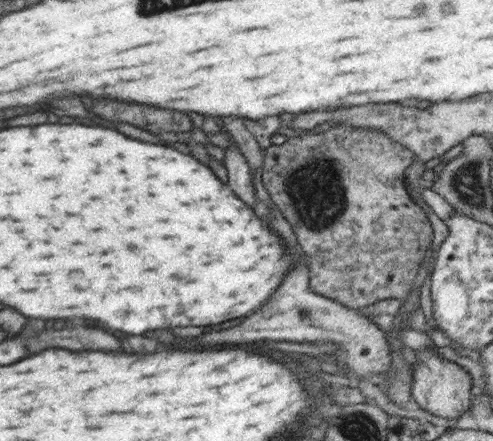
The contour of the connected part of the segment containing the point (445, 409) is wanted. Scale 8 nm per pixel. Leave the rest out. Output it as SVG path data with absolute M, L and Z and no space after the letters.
M431 351L417 352L418 361L412 365L412 398L416 406L440 418L456 420L471 408L474 391L472 378L466 368L449 362Z

